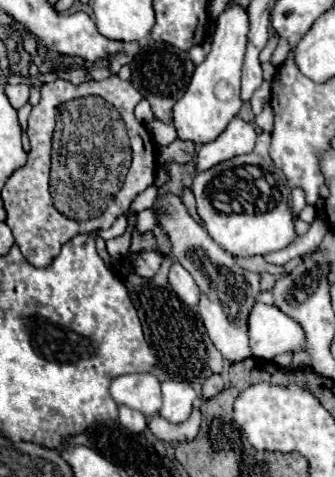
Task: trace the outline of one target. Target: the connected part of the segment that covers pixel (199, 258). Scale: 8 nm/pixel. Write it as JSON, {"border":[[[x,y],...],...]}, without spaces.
{"border":[[[168,193],[162,199],[156,199],[152,209],[158,211],[160,225],[166,229],[172,241],[174,259],[192,273],[202,291],[200,315],[208,337],[212,339],[216,349],[230,363],[238,363],[252,357],[252,349],[248,343],[248,311],[252,311],[260,293],[260,273],[252,273],[238,267],[232,255],[220,245],[216,245],[212,237],[188,215],[180,197]]]}

